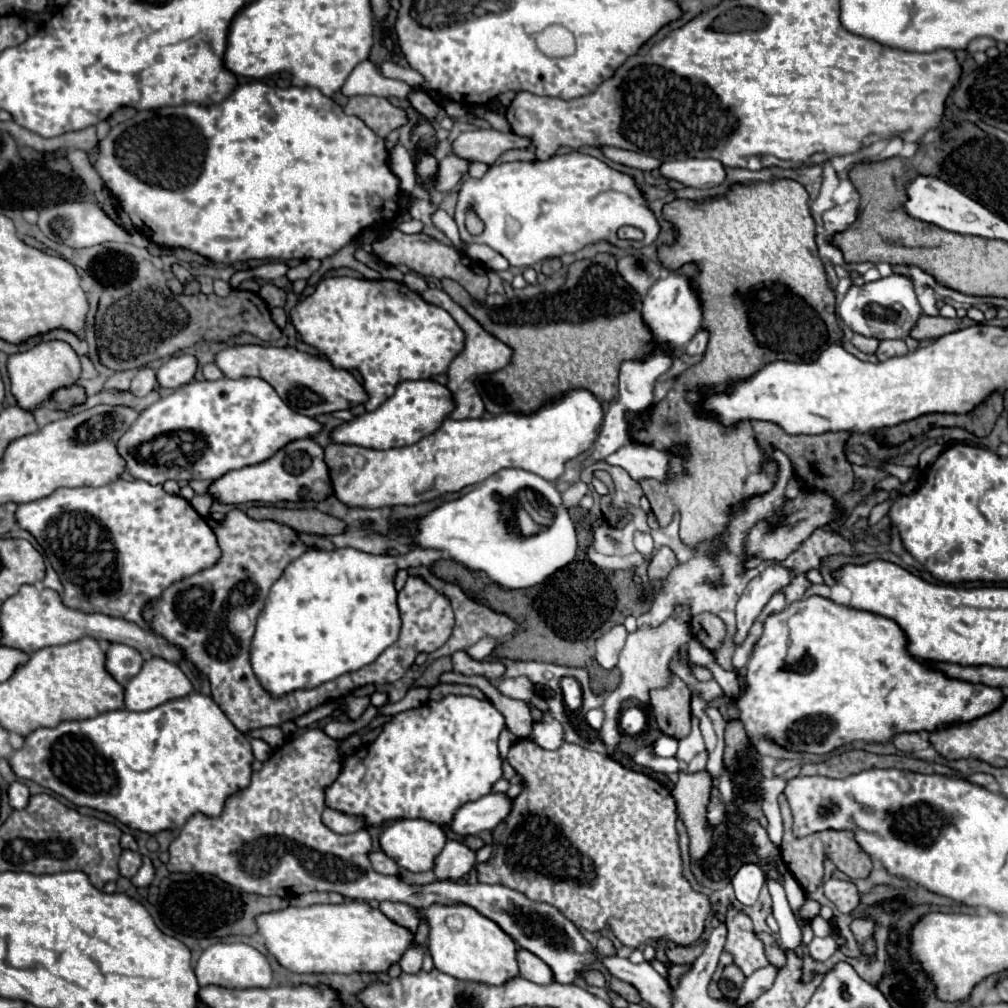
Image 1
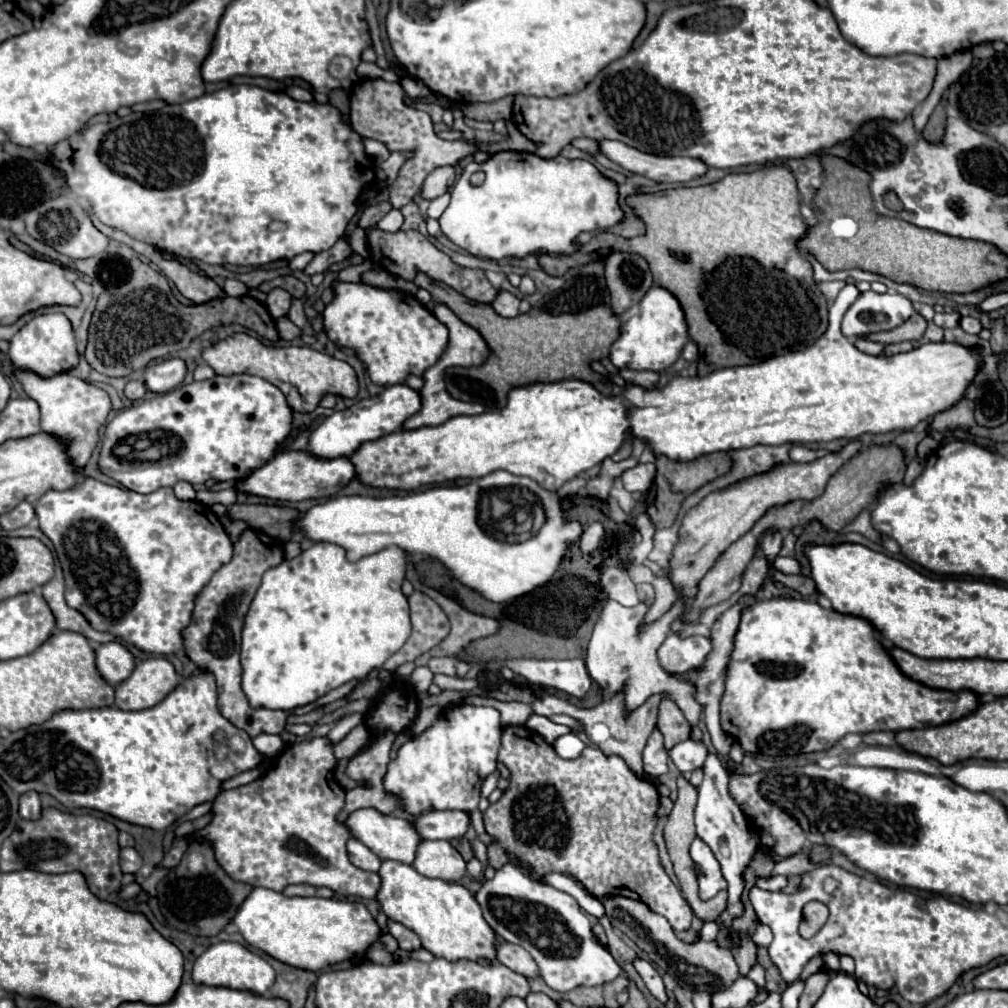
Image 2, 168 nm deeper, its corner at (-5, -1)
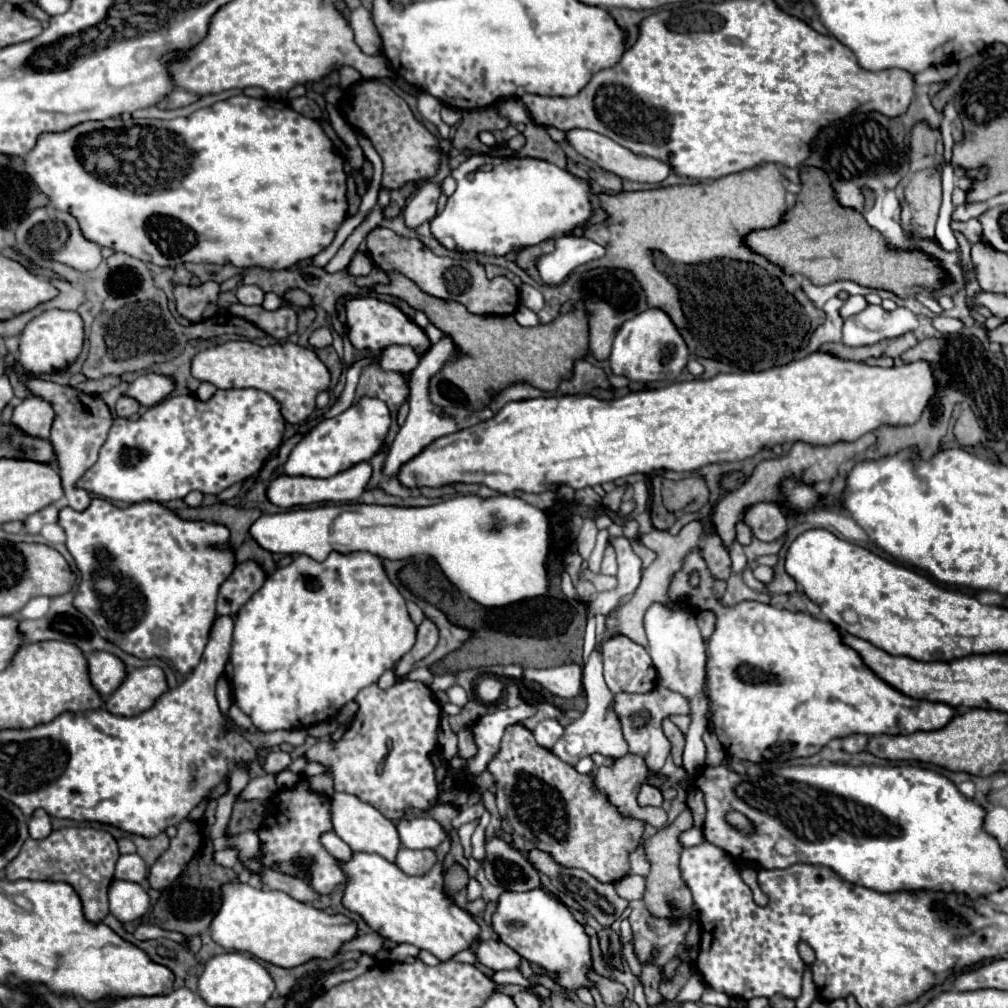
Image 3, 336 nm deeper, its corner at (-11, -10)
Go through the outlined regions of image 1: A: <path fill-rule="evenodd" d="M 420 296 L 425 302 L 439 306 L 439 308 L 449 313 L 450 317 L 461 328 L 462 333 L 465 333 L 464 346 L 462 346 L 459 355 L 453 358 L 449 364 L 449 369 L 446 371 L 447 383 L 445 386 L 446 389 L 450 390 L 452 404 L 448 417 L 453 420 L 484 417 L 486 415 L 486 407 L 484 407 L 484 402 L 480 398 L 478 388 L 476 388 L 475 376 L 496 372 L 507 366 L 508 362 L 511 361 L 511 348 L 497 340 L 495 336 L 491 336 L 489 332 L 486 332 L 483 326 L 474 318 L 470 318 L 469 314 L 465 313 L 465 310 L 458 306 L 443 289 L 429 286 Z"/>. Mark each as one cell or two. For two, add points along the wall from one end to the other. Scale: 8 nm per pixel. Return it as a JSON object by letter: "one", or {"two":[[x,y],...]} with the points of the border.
{"A":"one"}

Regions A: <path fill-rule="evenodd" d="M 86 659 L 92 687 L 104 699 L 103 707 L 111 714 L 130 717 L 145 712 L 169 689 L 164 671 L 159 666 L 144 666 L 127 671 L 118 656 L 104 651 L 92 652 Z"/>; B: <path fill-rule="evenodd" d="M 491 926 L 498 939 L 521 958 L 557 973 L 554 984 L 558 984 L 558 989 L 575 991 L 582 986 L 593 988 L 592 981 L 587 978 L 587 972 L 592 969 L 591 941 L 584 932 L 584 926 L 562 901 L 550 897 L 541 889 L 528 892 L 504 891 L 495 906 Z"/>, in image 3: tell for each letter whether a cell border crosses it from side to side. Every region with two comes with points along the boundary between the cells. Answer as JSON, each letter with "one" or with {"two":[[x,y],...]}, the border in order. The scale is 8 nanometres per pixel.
{"A":{"two":[[127,671],[120,683],[104,700]]},"B":"one"}

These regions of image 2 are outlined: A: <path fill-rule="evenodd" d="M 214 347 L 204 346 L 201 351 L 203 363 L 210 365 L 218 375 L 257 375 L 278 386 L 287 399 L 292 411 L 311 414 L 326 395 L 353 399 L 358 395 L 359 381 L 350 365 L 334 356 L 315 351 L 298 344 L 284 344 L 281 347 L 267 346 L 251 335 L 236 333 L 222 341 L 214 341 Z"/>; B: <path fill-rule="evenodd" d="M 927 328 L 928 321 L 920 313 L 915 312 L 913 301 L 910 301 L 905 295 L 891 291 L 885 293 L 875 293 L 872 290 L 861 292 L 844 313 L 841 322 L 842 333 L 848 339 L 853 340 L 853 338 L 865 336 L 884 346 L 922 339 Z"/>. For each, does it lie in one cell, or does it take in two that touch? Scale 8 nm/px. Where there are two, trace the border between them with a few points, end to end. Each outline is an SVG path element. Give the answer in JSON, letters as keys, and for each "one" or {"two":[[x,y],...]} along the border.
{"A":"one","B":{"two":[[914,311],[902,324],[888,330],[872,332],[868,336]]}}

